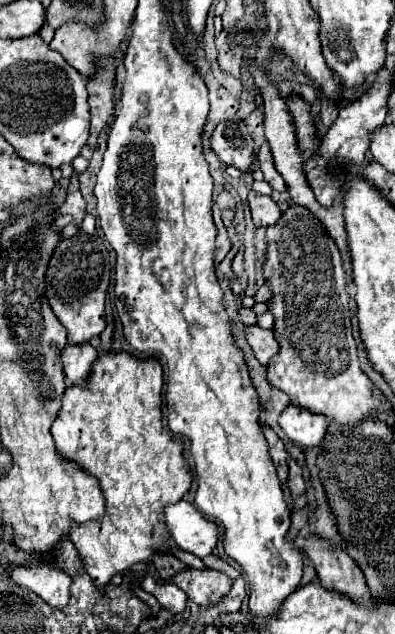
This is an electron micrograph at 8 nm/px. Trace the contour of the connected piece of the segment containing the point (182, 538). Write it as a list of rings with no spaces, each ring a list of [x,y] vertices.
[[[180,500],[176,504],[168,504],[164,508],[166,524],[172,532],[176,546],[186,552],[192,552],[198,558],[208,556],[220,538],[220,530],[216,524],[208,522],[194,504]]]

